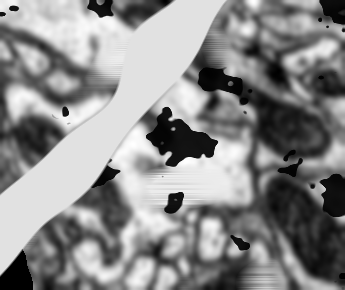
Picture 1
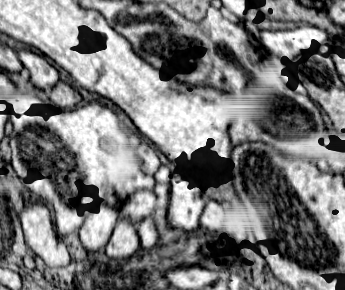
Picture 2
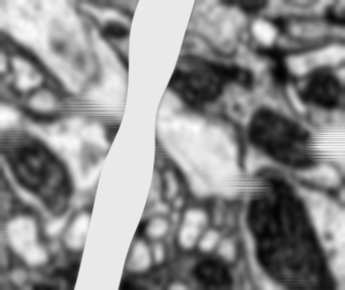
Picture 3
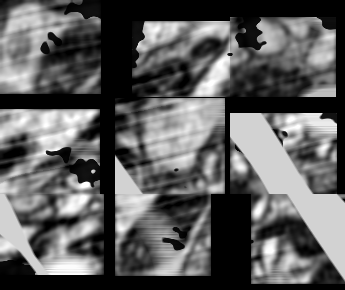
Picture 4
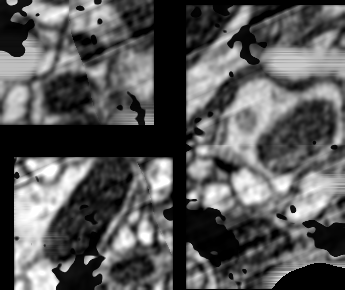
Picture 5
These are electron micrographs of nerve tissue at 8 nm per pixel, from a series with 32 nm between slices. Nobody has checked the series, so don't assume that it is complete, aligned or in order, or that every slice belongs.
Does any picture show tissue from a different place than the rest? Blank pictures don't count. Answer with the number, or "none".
none

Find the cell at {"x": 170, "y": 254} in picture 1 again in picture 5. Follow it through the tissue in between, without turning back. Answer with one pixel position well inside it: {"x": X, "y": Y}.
{"x": 200, "y": 170}

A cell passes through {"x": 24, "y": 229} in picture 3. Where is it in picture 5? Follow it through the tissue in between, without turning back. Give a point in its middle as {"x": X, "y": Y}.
{"x": 315, "y": 193}

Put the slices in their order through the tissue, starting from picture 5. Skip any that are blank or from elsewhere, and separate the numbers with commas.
5, 4, 3, 2, 1

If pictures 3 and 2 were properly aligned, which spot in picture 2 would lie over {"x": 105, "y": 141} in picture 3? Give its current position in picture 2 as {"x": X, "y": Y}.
{"x": 119, "y": 131}

